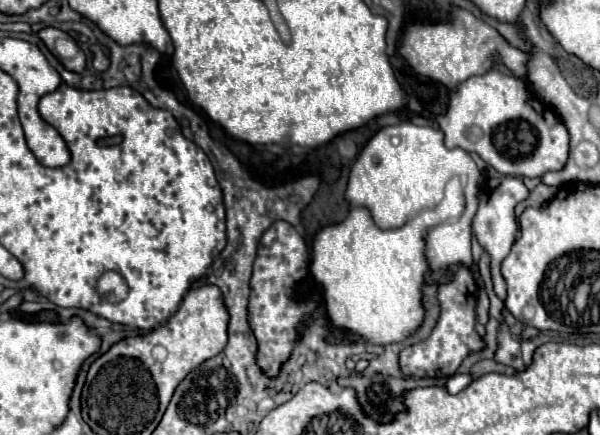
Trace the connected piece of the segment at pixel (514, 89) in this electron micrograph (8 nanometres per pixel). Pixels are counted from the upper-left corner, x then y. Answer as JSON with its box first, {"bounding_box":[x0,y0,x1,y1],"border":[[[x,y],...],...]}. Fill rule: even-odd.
{"bounding_box":[437,70,569,178],"border":[[[489,70],[461,82],[449,94],[447,112],[437,122],[445,132],[445,146],[475,152],[505,176],[537,178],[549,170],[561,170],[567,162],[569,132],[549,106],[533,98],[525,82],[511,74]]]}

